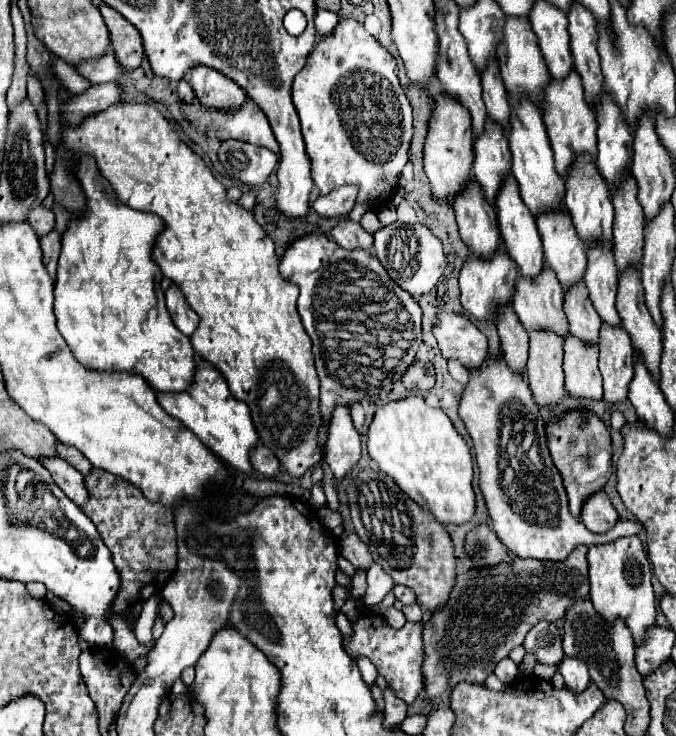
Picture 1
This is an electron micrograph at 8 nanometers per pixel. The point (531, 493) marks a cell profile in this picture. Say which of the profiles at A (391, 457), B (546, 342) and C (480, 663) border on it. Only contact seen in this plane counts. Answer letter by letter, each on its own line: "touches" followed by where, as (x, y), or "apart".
A: touches (474, 461)
B: touches (531, 391)
C: touches (550, 560)

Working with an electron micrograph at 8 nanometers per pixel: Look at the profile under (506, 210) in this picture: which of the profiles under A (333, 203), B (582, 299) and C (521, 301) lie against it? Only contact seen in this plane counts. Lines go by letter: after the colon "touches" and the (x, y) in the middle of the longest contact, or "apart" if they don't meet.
A: apart
B: apart
C: touches (534, 275)

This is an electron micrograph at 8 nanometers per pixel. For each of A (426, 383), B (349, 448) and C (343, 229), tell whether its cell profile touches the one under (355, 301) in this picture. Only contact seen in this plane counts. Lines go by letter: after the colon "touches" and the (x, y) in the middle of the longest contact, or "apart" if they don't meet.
A: touches (406, 369)
B: touches (329, 418)
C: touches (349, 248)

